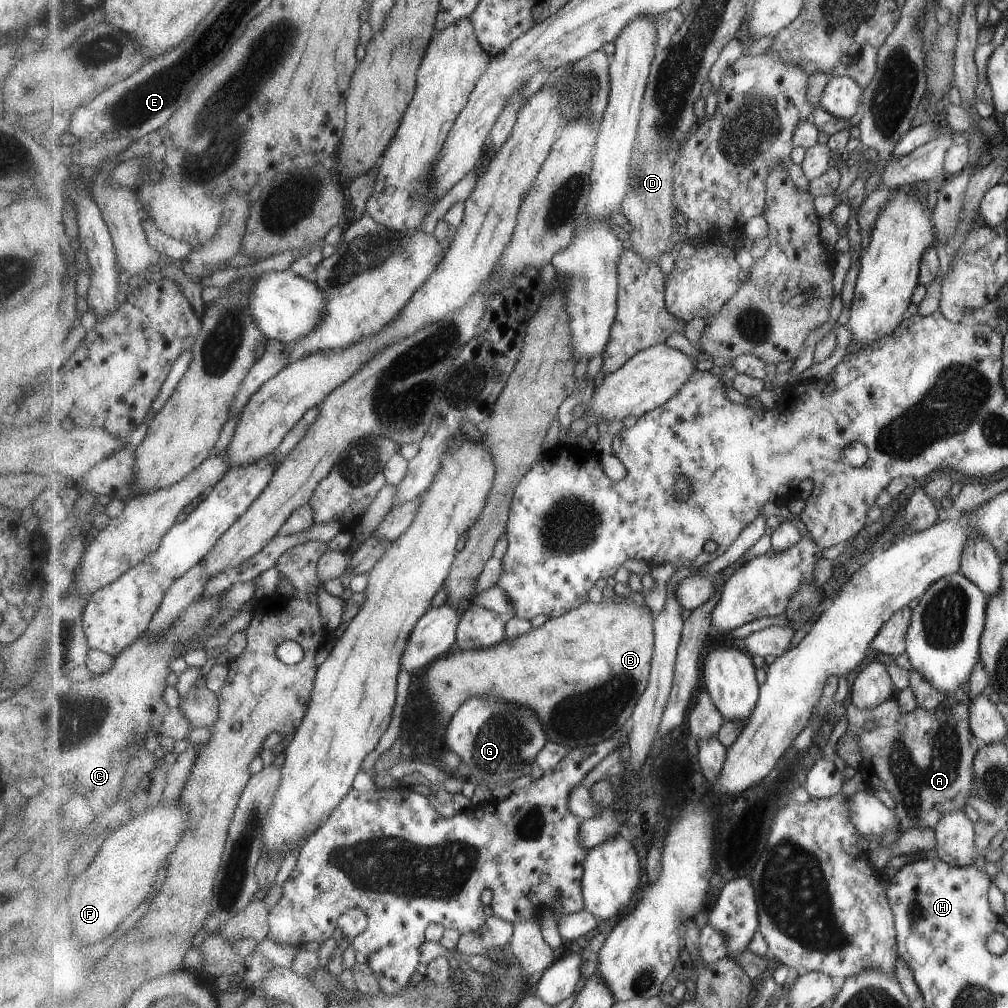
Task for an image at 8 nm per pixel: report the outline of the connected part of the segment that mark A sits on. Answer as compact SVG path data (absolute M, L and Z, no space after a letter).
M894 696L873 706L871 710L855 710L853 720L873 721L876 726L859 734L860 766L873 769L873 774L885 784L895 800L895 815L901 826L930 828L949 812L965 808L973 782L973 758L981 744L971 733L968 724L968 708L964 701L951 708L940 706L931 710L913 710L899 714Z

